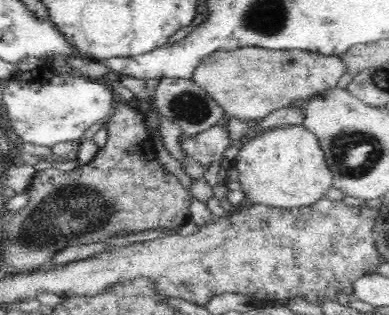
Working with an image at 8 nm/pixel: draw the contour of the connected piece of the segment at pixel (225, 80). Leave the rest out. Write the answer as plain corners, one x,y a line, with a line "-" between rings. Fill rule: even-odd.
242,47
233,51
213,52
196,67
192,79
220,104
226,117
255,123
293,102
310,99
338,87
339,78
346,73
344,61
336,55

